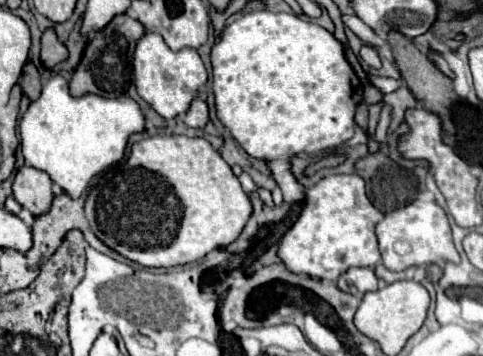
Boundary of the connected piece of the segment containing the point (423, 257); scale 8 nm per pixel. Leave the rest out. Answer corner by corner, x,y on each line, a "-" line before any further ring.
414,200
408,206
402,206
384,216
384,220
376,226
376,236
380,242
382,264
388,270
406,270
410,266
420,264
436,264
436,262
460,262
460,254
452,242
452,232
448,224
446,212
436,202

